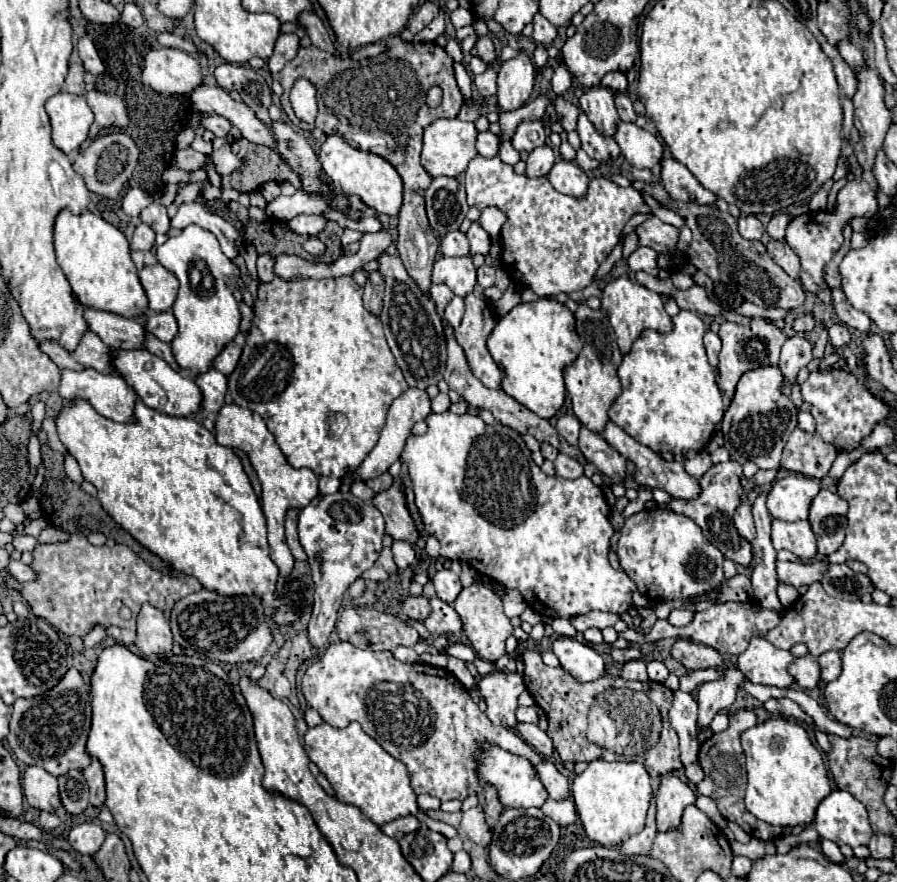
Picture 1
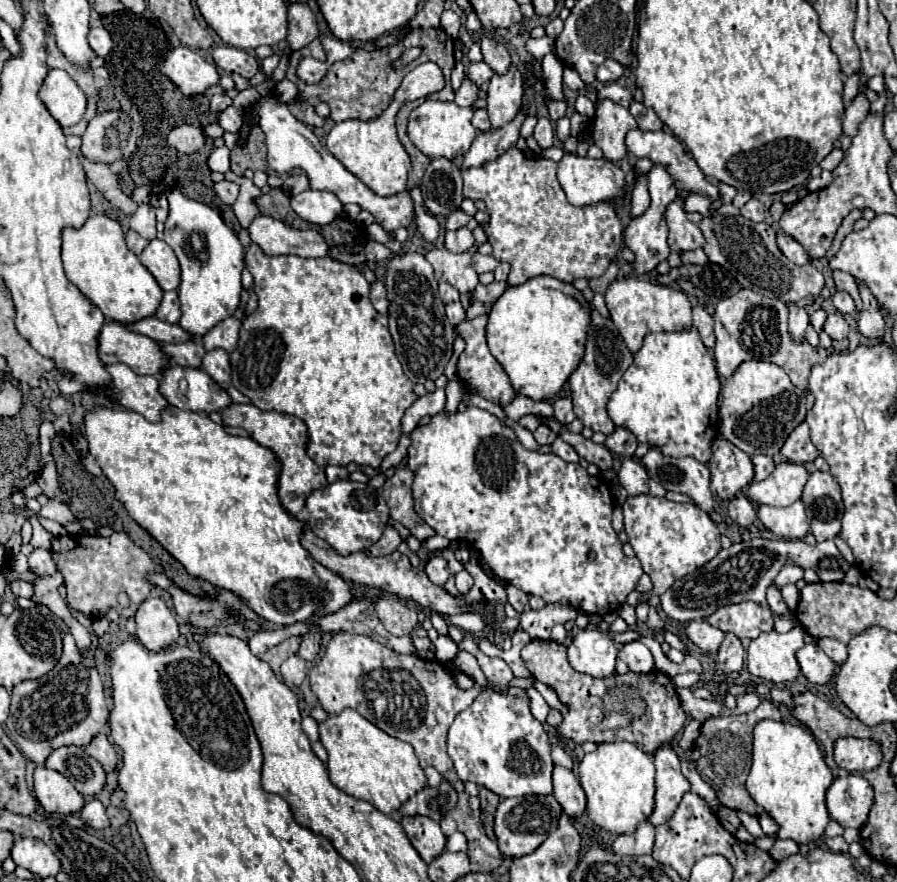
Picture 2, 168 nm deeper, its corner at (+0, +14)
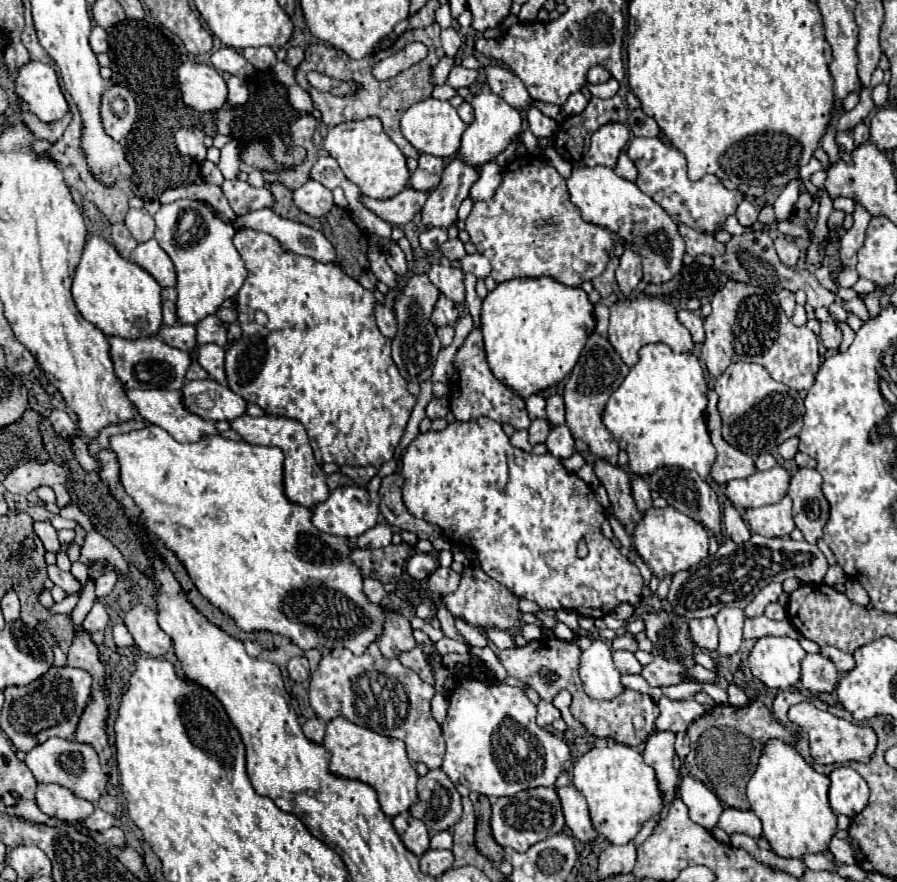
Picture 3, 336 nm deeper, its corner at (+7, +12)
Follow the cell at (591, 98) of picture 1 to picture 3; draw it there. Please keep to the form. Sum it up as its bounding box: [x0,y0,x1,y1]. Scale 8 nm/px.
[584,123,630,167]

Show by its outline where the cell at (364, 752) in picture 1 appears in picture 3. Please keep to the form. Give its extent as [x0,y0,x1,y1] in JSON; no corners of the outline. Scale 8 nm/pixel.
[324,717,418,817]

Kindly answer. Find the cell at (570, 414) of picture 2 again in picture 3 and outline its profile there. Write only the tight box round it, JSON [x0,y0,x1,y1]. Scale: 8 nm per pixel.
[546,395,564,425]

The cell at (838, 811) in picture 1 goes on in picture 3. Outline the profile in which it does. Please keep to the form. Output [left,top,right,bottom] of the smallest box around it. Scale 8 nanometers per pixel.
[830,767,868,817]

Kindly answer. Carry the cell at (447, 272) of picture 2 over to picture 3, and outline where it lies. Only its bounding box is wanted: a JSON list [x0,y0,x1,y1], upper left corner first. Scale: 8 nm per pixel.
[428,265,466,303]

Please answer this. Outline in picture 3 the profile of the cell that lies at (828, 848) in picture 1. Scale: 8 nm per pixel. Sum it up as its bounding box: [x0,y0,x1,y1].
[830,837,854,865]

